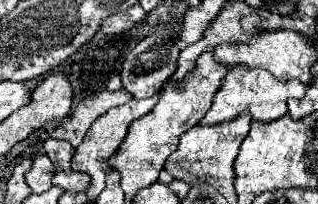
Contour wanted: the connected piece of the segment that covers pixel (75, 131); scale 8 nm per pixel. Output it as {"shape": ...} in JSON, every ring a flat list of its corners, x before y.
{"shape":[[126,90,96,92,88,98,84,98,66,120,62,120,56,128,52,128,50,136,56,140,66,140,76,148,96,118,100,118,114,106,126,104,130,98,132,96]]}

